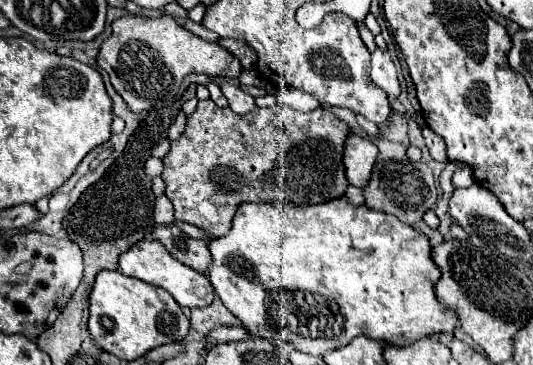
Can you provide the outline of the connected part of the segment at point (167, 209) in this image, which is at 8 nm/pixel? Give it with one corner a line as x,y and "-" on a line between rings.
160,195
154,203
154,221
156,223
164,223
164,225
170,225
174,221
174,207
172,203
166,199
166,195

